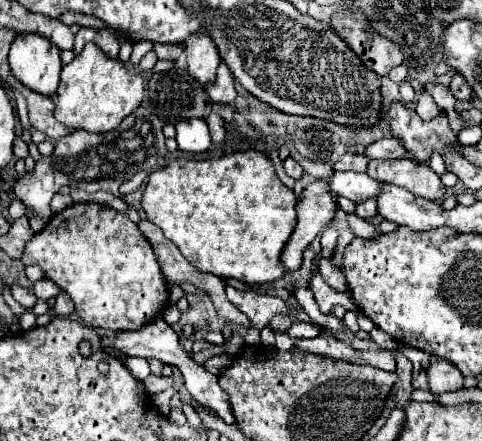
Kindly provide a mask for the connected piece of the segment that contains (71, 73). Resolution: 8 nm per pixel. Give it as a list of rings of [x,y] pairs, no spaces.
[[[86,43],[82,53],[62,67],[54,97],[54,117],[70,129],[104,133],[118,127],[122,119],[140,105],[142,97],[144,77],[138,71],[126,67],[118,59],[110,59],[98,45]]]

